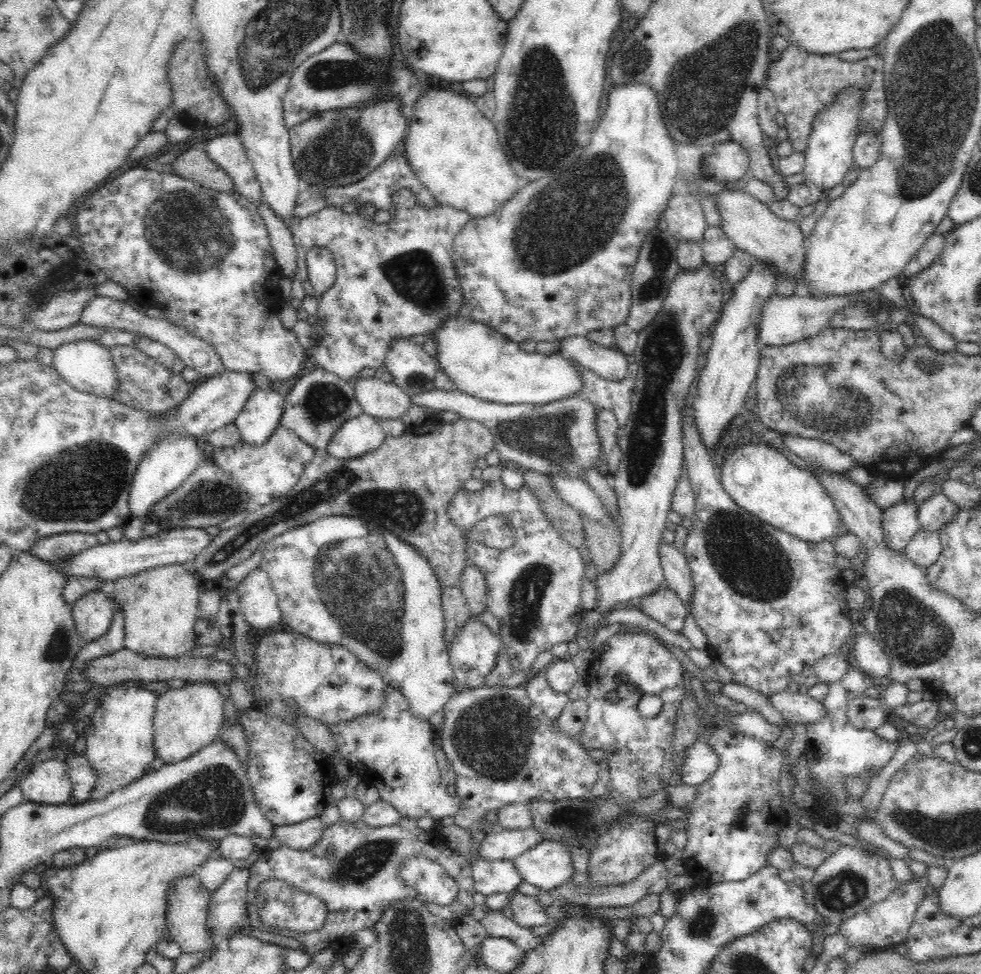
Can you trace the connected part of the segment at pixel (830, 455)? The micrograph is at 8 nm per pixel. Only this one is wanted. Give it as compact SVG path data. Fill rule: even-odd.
M781 435L780 439L782 444L788 448L788 451L804 459L817 470L842 473L859 466L850 456L844 452L839 452L838 448L827 442L792 435Z

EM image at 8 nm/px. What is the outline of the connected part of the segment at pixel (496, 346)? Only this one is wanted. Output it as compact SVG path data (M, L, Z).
M466 314L450 317L432 334L438 352L437 366L451 378L454 388L500 404L548 404L581 392L583 378L577 363L561 351L550 354L524 352L493 328L474 322Z

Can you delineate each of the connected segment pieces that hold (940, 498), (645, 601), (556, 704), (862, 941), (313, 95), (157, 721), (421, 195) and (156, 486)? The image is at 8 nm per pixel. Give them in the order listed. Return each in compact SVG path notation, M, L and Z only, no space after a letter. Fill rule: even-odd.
M941 491L940 494L932 496L930 500L922 502L917 507L920 527L928 532L938 532L940 528L949 524L960 510L958 505L948 500Z
M668 586L658 590L658 594L642 598L640 608L654 620L661 622L666 628L677 632L682 630L688 616L688 609L681 604L678 596Z
M543 671L534 674L530 680L524 682L529 699L536 707L544 713L544 716L556 720L558 715L564 710L566 703L569 702L566 693L558 693L552 690L548 684Z
M904 856L902 861L912 871L912 880L899 882L899 885L888 895L888 898L874 903L871 907L865 908L862 912L842 920L839 924L838 933L844 936L848 950L856 948L863 952L884 952L893 950L896 946L905 943L909 936L909 929L915 919L915 912L925 895L925 890L930 887L928 880L928 864Z
M336 42L329 48L310 56L294 71L288 90L282 97L284 127L292 130L297 124L312 119L320 112L342 112L364 108L378 102L388 102L391 96L399 98L401 116L406 124L414 120L418 100L426 90L430 79L406 65L400 58L372 60L358 53L356 49Z
M190 682L184 688L170 688L158 695L153 720L155 756L164 764L172 764L189 759L205 746L214 743L221 732L224 703L221 687L211 682Z
M401 149L388 156L378 168L375 168L370 174L366 174L362 180L344 186L328 187L323 192L325 192L328 204L339 209L344 203L359 202L361 205L371 204L377 208L390 210L388 209L390 196L401 188L409 188L417 196L418 202L425 205L426 208L432 208L438 203L432 193L426 188L426 185L421 180L418 180L416 173L412 170L412 167L407 162L407 157Z
M168 435L152 445L150 452L138 464L134 479L128 488L128 508L131 517L151 517L152 507L176 491L205 461L194 437Z

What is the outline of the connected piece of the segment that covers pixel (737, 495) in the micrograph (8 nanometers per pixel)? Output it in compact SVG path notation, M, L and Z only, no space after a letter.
M743 440L740 448L724 462L720 483L731 500L759 520L811 543L833 541L843 525L832 496L808 472L794 466L778 449Z

